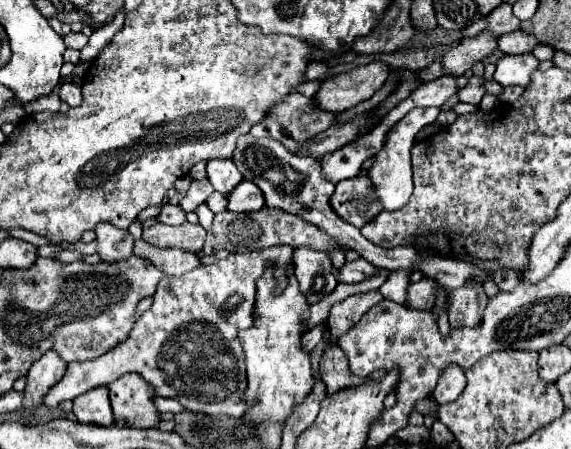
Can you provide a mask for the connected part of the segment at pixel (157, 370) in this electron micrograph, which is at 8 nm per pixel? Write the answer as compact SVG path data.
M278 245L250 253L230 253L226 259L200 265L186 275L164 277L154 293L152 307L136 321L130 337L98 359L70 363L66 375L50 387L42 403L58 407L66 399L76 399L126 373L136 373L150 383L156 395L172 397L190 411L210 415L226 413L232 417L244 415L248 409L244 399L246 363L236 331L248 329L254 323L256 279L262 275L264 263L268 259L278 263L276 277L284 285L284 271L292 261L292 251L288 245Z

